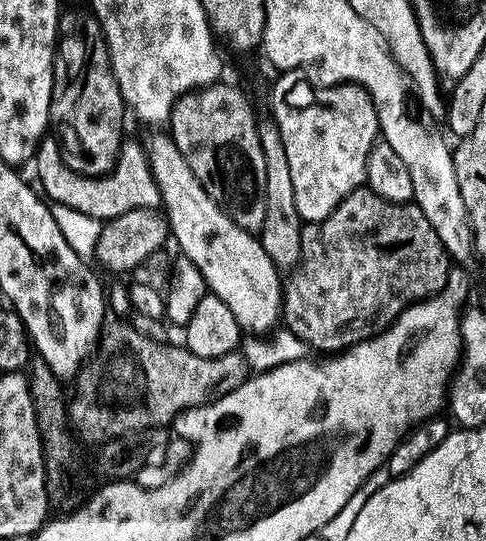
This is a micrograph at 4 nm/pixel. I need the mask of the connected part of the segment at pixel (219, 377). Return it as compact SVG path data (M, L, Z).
M113 318L102 327L101 339L93 350L93 355L81 365L75 377L77 385L71 390L69 405L69 426L74 433L86 436L98 442L110 441L116 437L143 431L149 427L166 427L180 417L189 408L202 408L205 404L214 404L219 398L231 394L243 386L251 375L251 369L241 350L228 352L219 358L199 358L190 348L180 343L160 344L144 337L132 328L129 322Z

